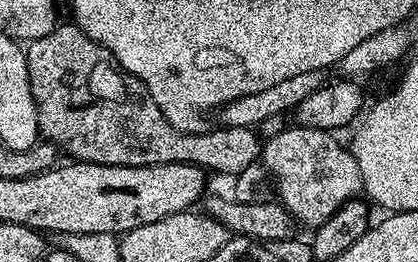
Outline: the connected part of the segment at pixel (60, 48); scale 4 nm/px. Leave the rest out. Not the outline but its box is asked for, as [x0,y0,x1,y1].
[26,25,261,177]

